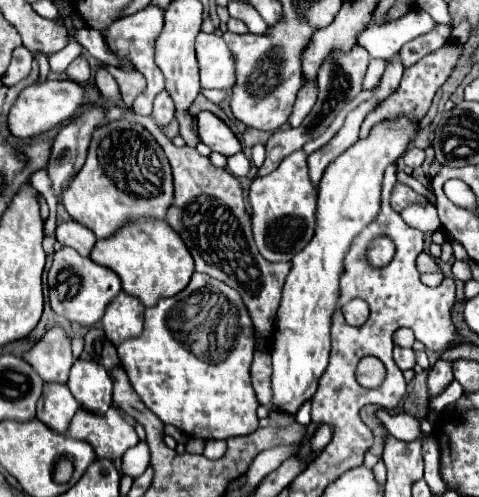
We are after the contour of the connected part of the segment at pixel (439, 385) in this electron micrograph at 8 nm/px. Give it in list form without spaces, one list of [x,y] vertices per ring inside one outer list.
[[[438,360],[426,380],[426,390],[428,390],[428,398],[436,398],[438,392],[444,392],[448,388],[448,384],[454,380],[452,376],[452,366],[448,360]]]

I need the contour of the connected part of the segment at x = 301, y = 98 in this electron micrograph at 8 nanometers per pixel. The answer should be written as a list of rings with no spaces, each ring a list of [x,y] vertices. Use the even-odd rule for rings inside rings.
[[[304,80],[302,88],[300,88],[300,92],[298,92],[298,98],[296,98],[294,110],[292,110],[290,118],[288,118],[288,122],[290,122],[292,126],[298,126],[298,124],[304,120],[304,116],[312,110],[312,106],[314,106],[314,102],[316,102],[316,94],[318,94],[316,84]]]

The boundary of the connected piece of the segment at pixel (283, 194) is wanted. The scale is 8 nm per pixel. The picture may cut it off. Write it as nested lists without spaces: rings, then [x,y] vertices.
[[[302,150],[286,156],[268,176],[256,176],[250,184],[248,200],[252,206],[254,242],[268,262],[292,260],[312,240],[316,226],[316,188],[308,178],[306,154]]]

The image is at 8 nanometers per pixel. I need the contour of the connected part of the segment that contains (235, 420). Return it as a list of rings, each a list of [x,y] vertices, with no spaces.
[[[194,272],[190,284],[172,298],[162,298],[158,306],[146,308],[144,332],[118,346],[118,356],[128,372],[128,380],[140,400],[164,424],[176,426],[190,438],[226,440],[230,436],[250,434],[258,428],[256,392],[250,382],[250,366],[254,360],[254,324],[248,316],[244,300],[234,288],[220,280],[212,280],[202,272]]]

